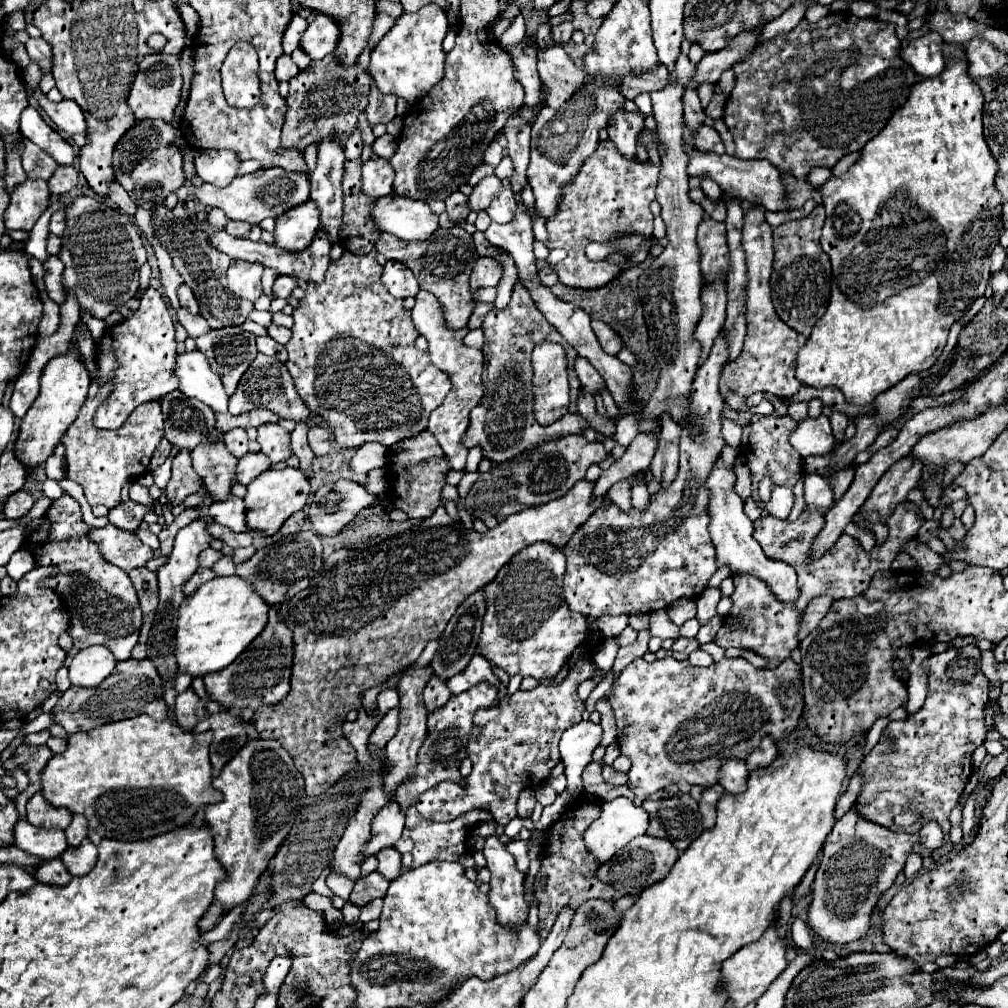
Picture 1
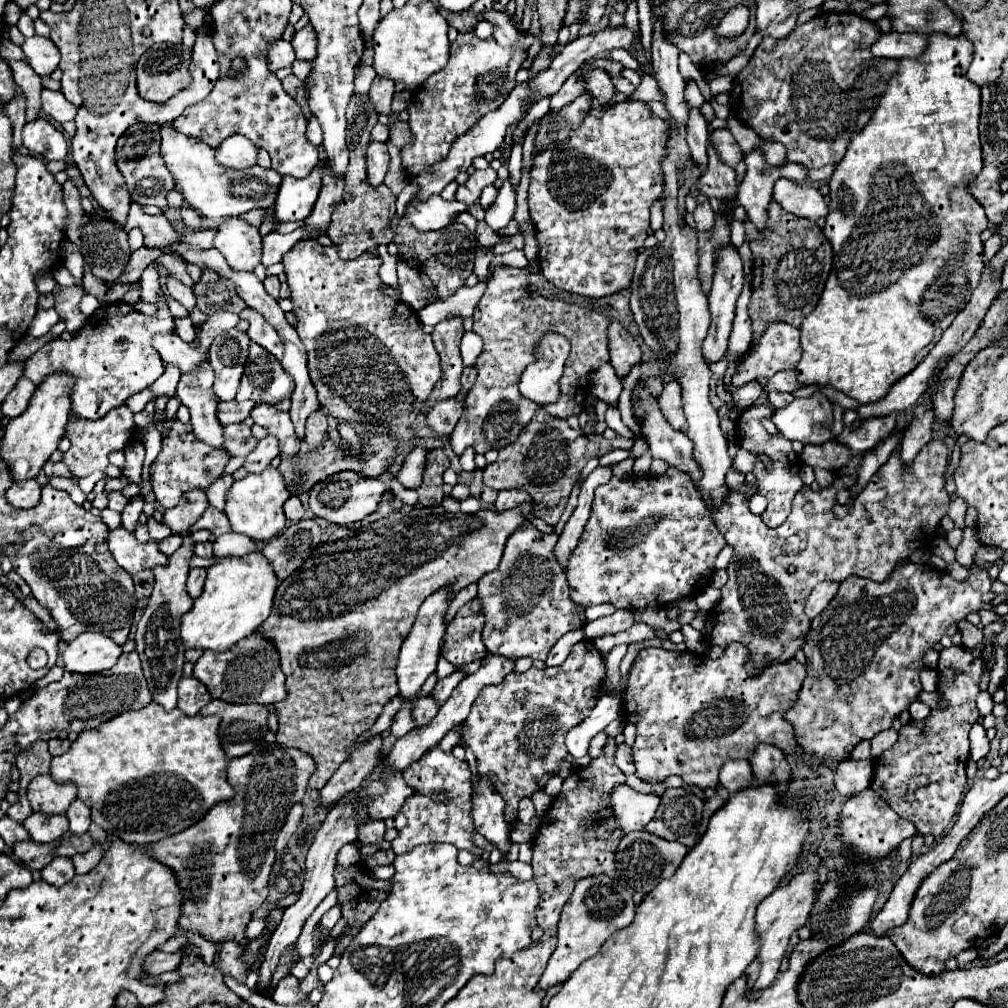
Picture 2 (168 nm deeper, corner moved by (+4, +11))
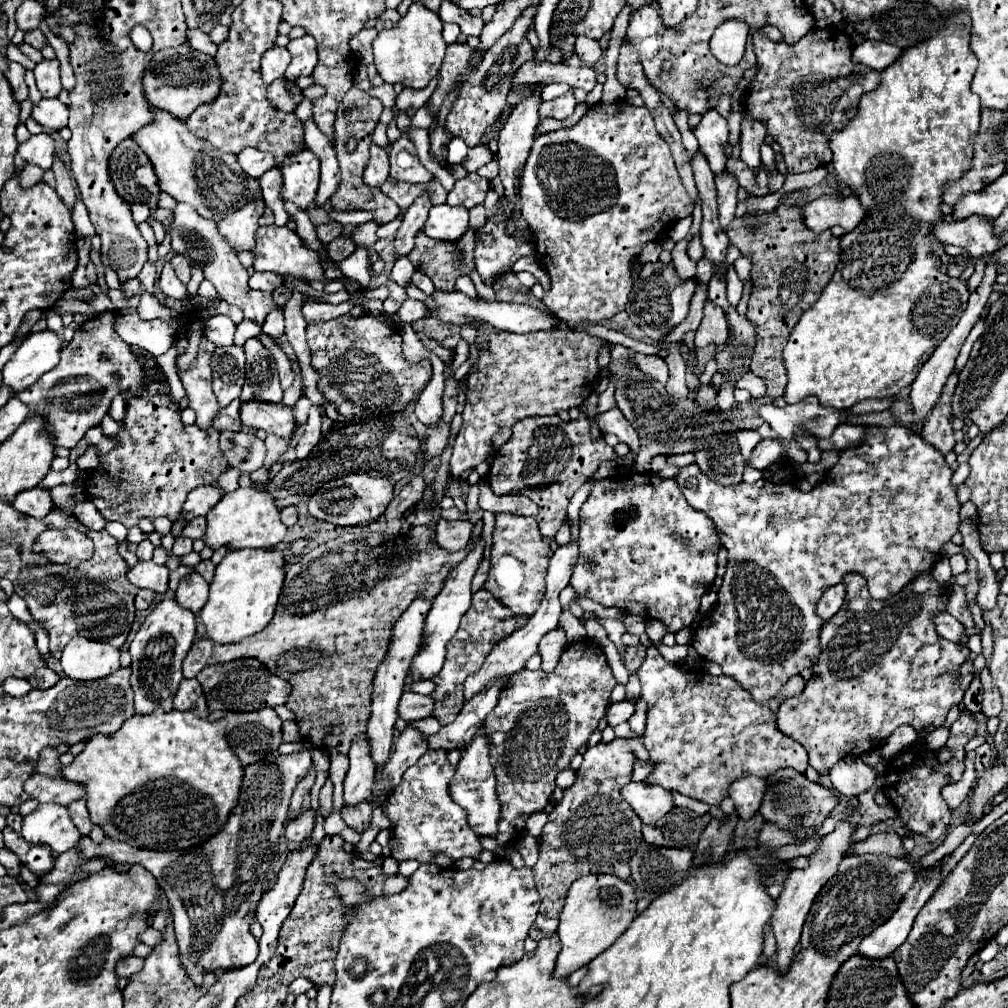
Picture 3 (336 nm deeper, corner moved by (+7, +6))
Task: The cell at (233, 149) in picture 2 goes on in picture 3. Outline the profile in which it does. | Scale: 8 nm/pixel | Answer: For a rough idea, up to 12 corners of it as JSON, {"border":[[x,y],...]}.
{"border":[[243,148],[237,162],[243,172],[259,178],[275,166],[271,154]]}

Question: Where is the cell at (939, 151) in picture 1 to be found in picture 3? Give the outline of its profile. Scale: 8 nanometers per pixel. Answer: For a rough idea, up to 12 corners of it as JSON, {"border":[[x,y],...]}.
{"border":[[971,20],[831,136],[867,216],[783,350],[785,400],[889,398],[959,322],[943,188],[971,166]]}

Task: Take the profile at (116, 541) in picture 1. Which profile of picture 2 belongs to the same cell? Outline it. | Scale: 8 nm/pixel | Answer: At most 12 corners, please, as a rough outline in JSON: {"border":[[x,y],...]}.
{"border":[[124,527],[108,547],[130,575],[168,563],[154,541],[138,543]]}

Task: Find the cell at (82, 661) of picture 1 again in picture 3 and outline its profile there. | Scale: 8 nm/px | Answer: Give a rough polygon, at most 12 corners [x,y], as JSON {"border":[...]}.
{"border":[[79,636],[65,646],[61,668],[73,680],[105,678],[119,650]]}

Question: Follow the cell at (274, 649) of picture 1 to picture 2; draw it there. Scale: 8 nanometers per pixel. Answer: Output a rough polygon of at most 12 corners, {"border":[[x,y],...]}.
{"border":[[258,633],[204,651],[194,677],[212,699],[288,697],[278,651]]}

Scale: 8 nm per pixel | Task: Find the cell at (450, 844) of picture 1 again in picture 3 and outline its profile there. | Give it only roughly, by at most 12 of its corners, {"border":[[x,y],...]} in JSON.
{"border":[[427,750],[385,802],[395,860],[483,852]]}

